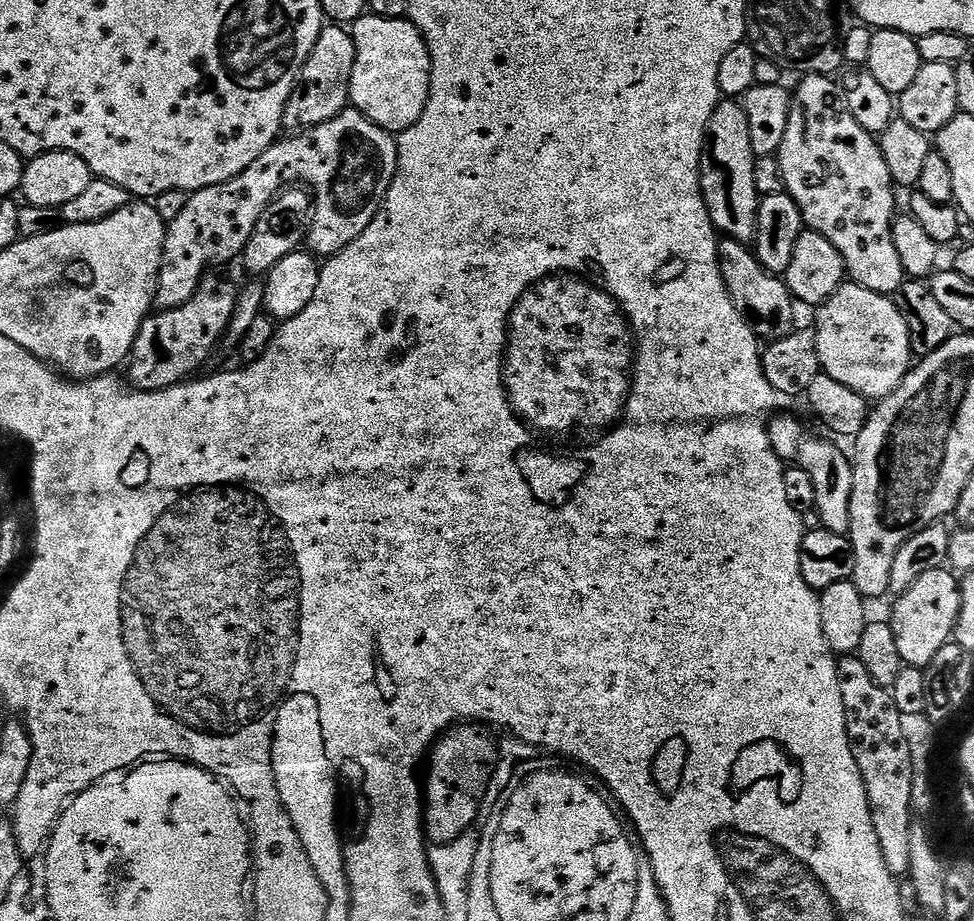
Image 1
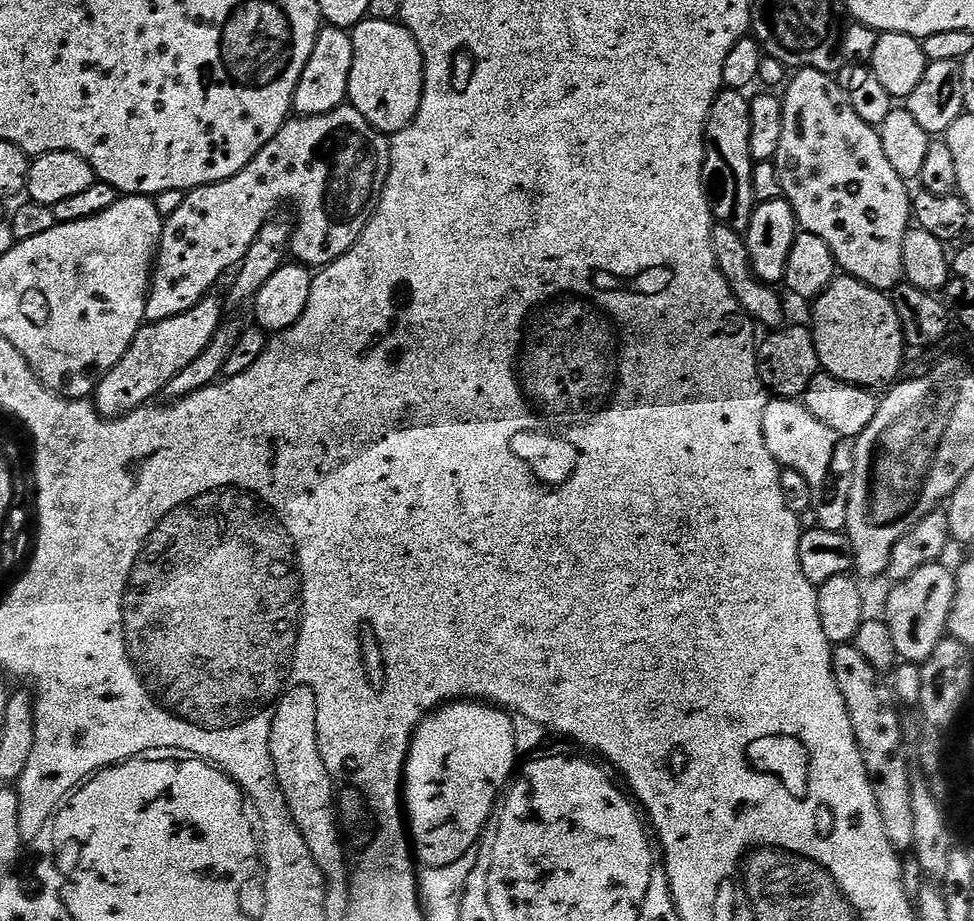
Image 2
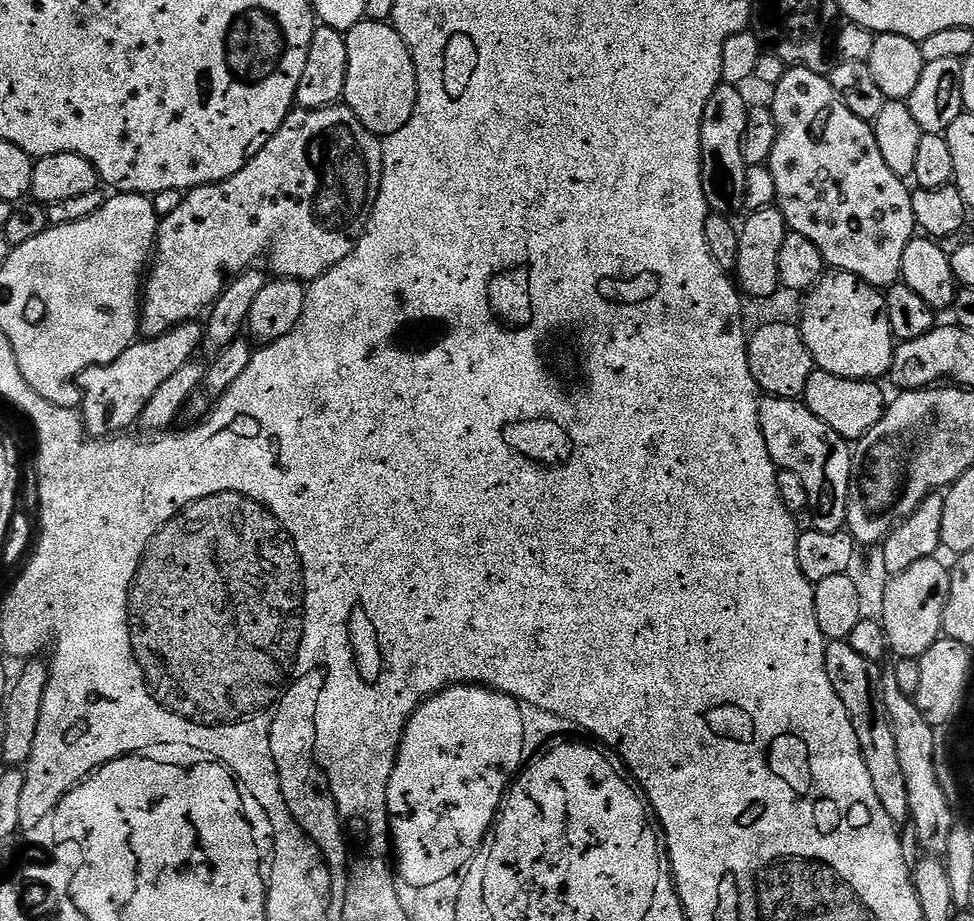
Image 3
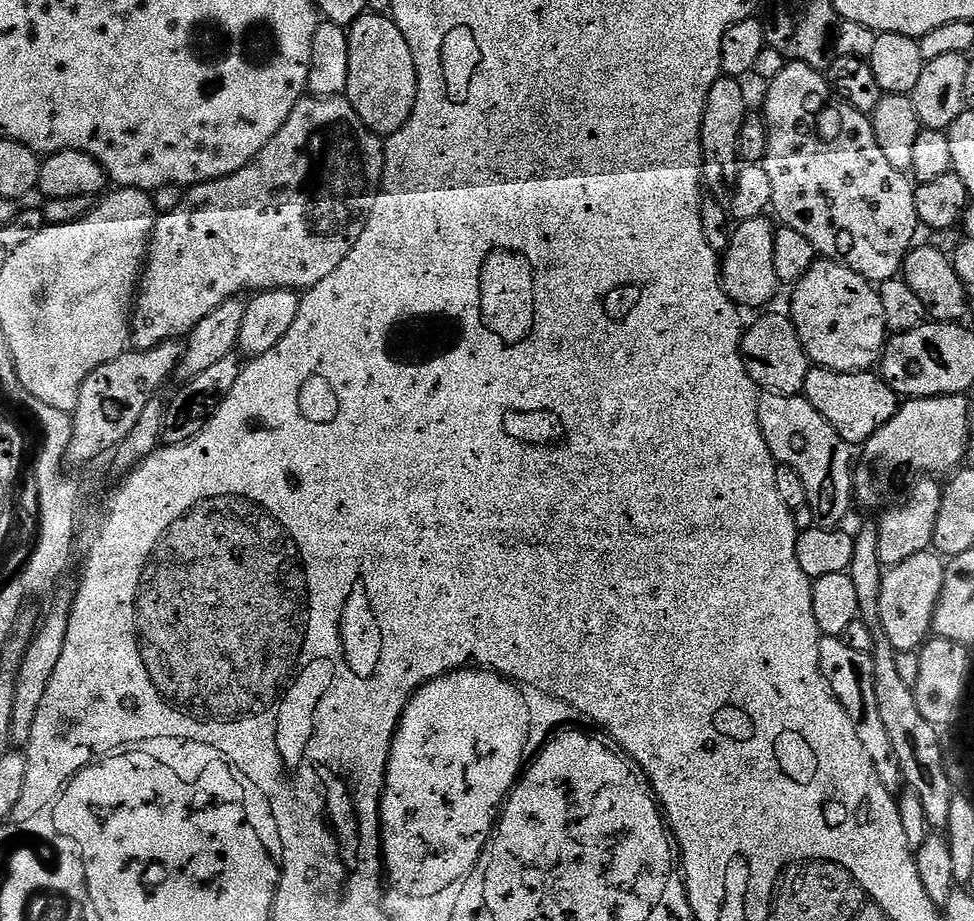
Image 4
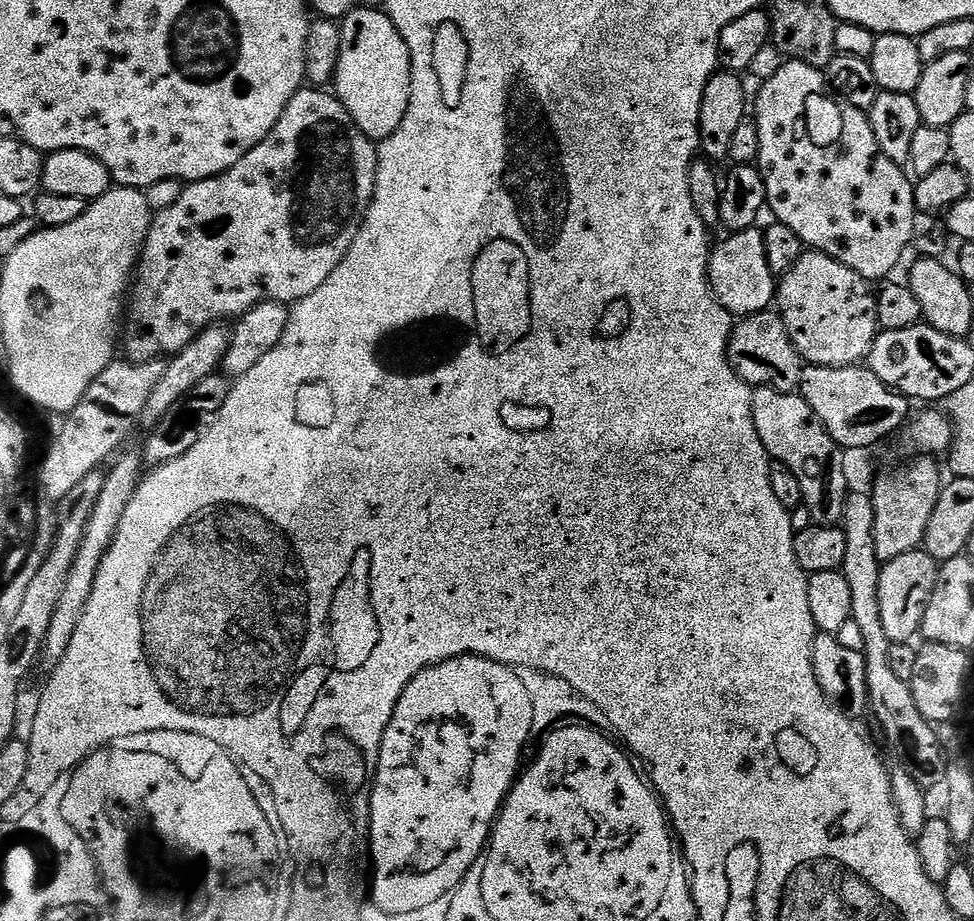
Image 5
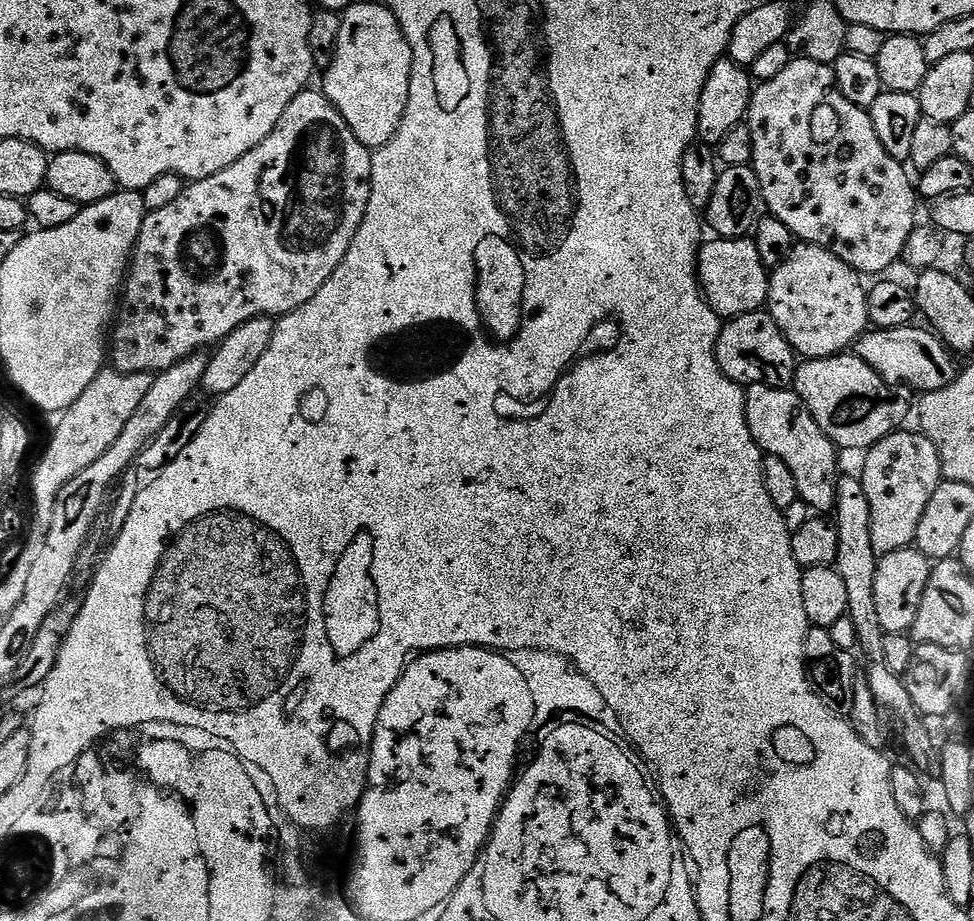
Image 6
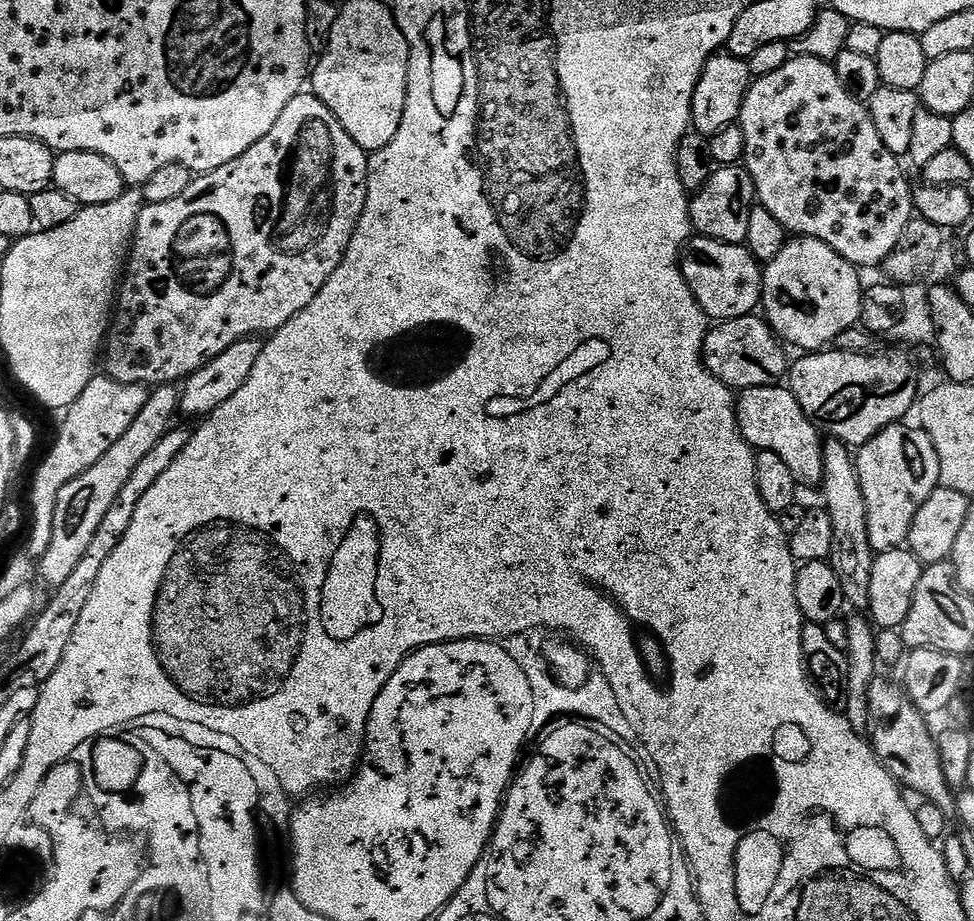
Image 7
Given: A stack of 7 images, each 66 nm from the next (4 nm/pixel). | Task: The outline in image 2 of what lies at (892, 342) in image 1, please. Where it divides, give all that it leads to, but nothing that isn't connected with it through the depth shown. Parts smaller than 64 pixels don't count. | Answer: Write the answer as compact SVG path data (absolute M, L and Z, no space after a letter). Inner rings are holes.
M840 274L822 295L816 297L811 308L810 331L821 369L828 375L847 384L856 384L860 388L869 390L879 389L879 384L891 385L901 375L899 372L904 364L906 345L902 326L898 322L898 314L894 310L891 299L885 293L879 292L877 288L866 286L861 280L856 280L850 275Z

